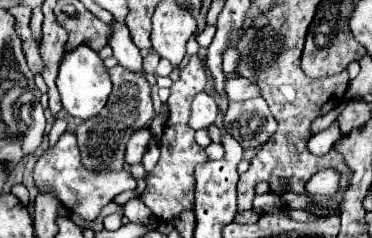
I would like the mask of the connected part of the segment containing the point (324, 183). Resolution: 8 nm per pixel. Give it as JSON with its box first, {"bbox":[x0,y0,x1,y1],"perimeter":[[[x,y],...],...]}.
{"bbox":[305,168,341,198],"perimeter":[[[327,168],[327,170],[319,170],[317,174],[313,174],[313,178],[309,178],[309,182],[305,184],[305,192],[309,196],[323,196],[323,198],[333,198],[339,192],[339,178],[341,174],[335,168]]]}

